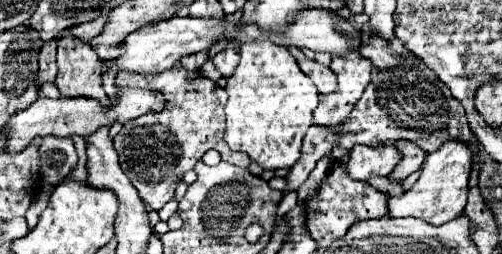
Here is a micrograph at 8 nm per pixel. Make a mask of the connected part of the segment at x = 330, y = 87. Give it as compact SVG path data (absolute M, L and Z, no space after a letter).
M287 46L287 50L291 52L291 56L295 58L295 62L299 64L299 68L315 82L319 94L329 94L329 92L335 92L337 88L337 80L335 80L335 74L331 72L331 68L315 62L315 60L309 60L305 58L305 54L299 50L299 48L293 48L293 46Z

